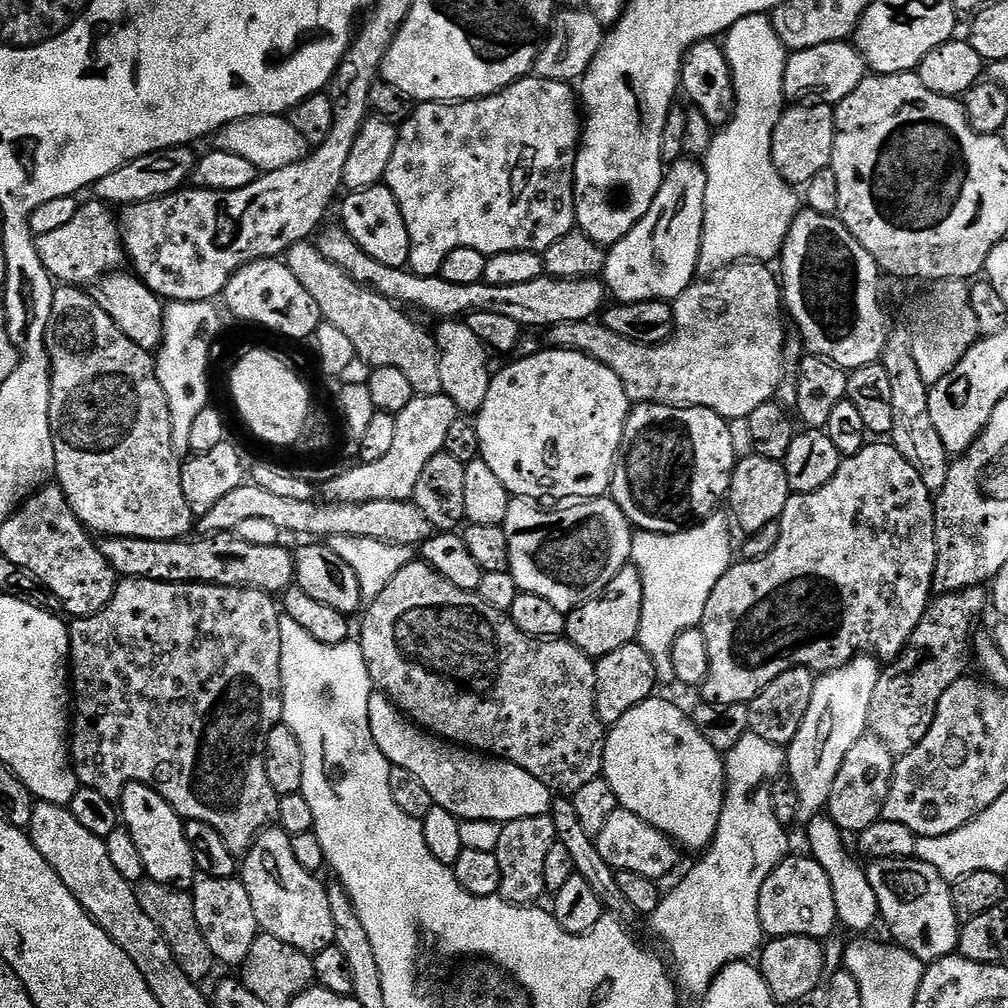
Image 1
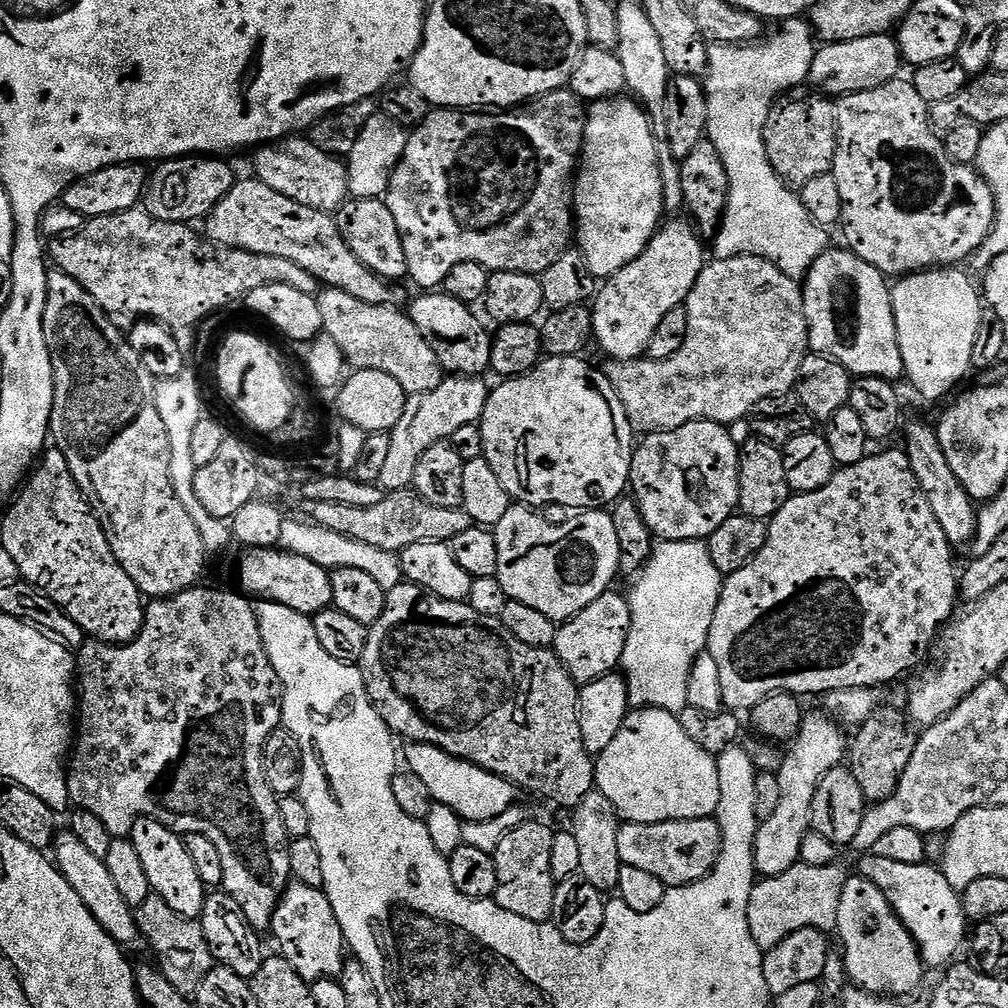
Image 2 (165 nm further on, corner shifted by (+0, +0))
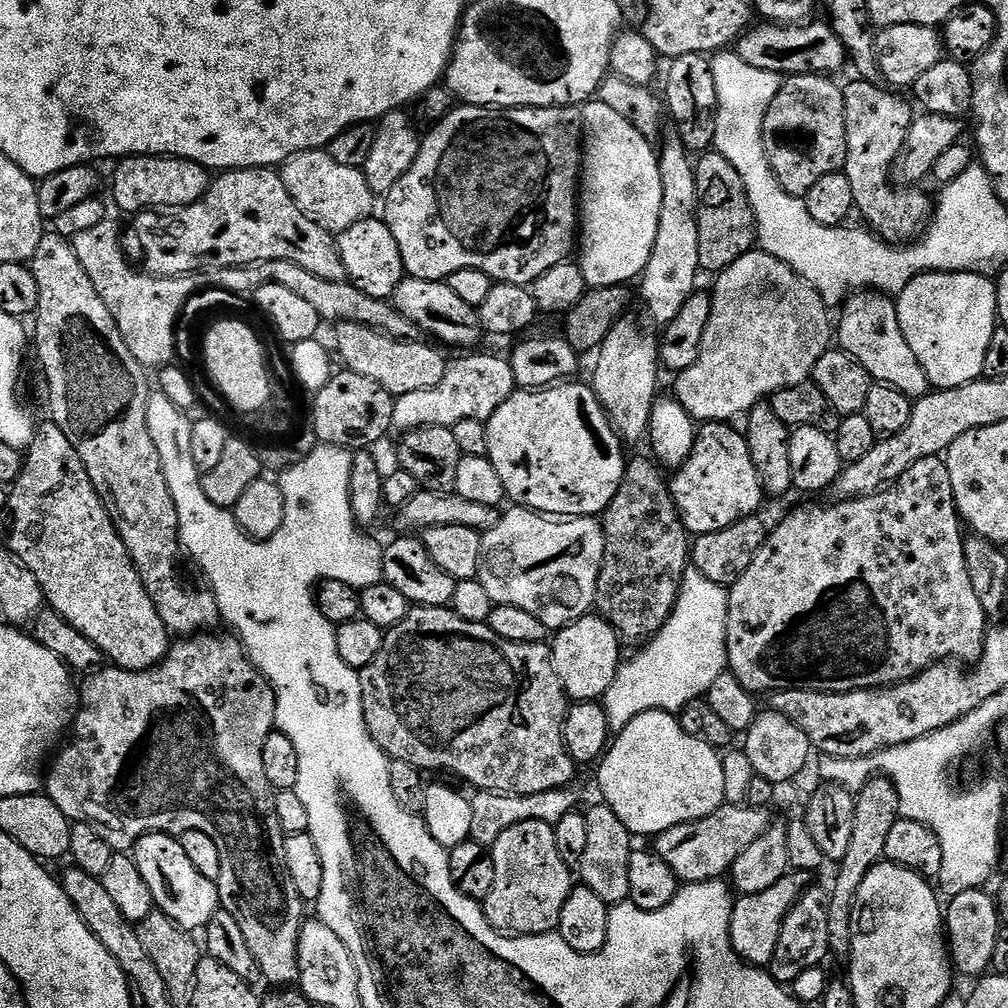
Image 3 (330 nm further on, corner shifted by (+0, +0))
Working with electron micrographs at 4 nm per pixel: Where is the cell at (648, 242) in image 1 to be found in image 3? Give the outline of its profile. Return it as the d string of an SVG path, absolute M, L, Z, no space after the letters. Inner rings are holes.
M621 318L606 334L595 353L596 369L592 372L590 387L600 399L600 405L608 420L616 429L621 441L642 441L649 435L652 406L658 399L656 392L656 368L658 369L658 348L628 321Z

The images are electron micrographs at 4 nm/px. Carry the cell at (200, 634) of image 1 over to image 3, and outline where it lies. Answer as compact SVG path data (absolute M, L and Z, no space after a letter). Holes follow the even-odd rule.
M197 634L195 636L190 636L187 638L180 638L175 641L169 647L168 653L164 655L164 659L156 665L155 668L148 668L144 672L127 672L124 668L117 668L115 666L104 666L99 670L93 671L91 675L87 677L88 680L83 685L82 683L78 688L78 704L79 711L77 711L76 718L74 721L74 732L76 728L76 737L73 738L72 744L65 743L63 747L59 749L58 755L51 761L50 767L46 772L46 795L54 802L54 806L58 806L58 810L62 810L62 814L66 814L66 818L69 822L75 822L77 825L80 824L93 824L96 828L101 828L102 831L108 832L109 840L106 841L107 847L109 849L115 850L117 853L124 854L133 847L135 841L139 840L141 836L148 835L149 832L166 832L169 834L183 834L189 832L190 830L198 830L202 834L206 834L214 842L214 846L218 846L218 854L220 855L220 879L218 881L218 887L220 890L220 908L223 911L232 913L233 916L240 919L240 925L242 926L242 934L246 938L246 946L250 946L250 950L254 954L256 959L256 965L260 968L261 977L266 981L269 980L270 983L276 984L272 986L292 986L297 983L298 977L300 975L300 967L296 965L296 943L300 937L300 924L294 922L294 924L287 924L282 917L276 916L284 908L284 884L286 888L286 869L284 866L284 838L285 833L280 830L280 823L276 817L275 807L268 806L268 808L256 808L260 804L260 795L263 794L264 788L269 787L269 782L266 777L264 777L264 771L262 770L262 746L266 742L266 738L274 730L274 725L276 722L276 697L269 685L268 679L265 678L263 674L250 663L248 658L248 653L245 652L243 644L240 643L239 639L235 635L227 634L228 636L216 636L220 634Z

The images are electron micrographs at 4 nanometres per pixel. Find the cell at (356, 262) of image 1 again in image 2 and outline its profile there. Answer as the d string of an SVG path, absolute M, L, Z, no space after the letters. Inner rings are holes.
M255 178L237 179L235 186L214 206L214 210L208 213L206 225L208 232L206 236L211 243L221 248L237 248L246 250L254 254L278 254L278 258L290 258L290 262L298 262L302 270L306 270L321 285L338 290L346 290L346 294L351 294L353 298L358 298L358 302L370 302L371 304L391 304L397 303L400 292L395 283L383 280L374 270L370 270L361 262L346 246L342 234L338 230L335 219L329 213L319 212L310 206L302 206L266 186L261 180Z

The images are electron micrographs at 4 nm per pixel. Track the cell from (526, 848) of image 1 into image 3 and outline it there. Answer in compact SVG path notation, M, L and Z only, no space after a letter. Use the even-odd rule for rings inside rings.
M527 820L512 824L490 846L494 866L494 886L483 900L488 925L501 934L537 936L551 932L560 923L566 898L574 887L574 872L569 861L558 854L554 827L546 822Z

